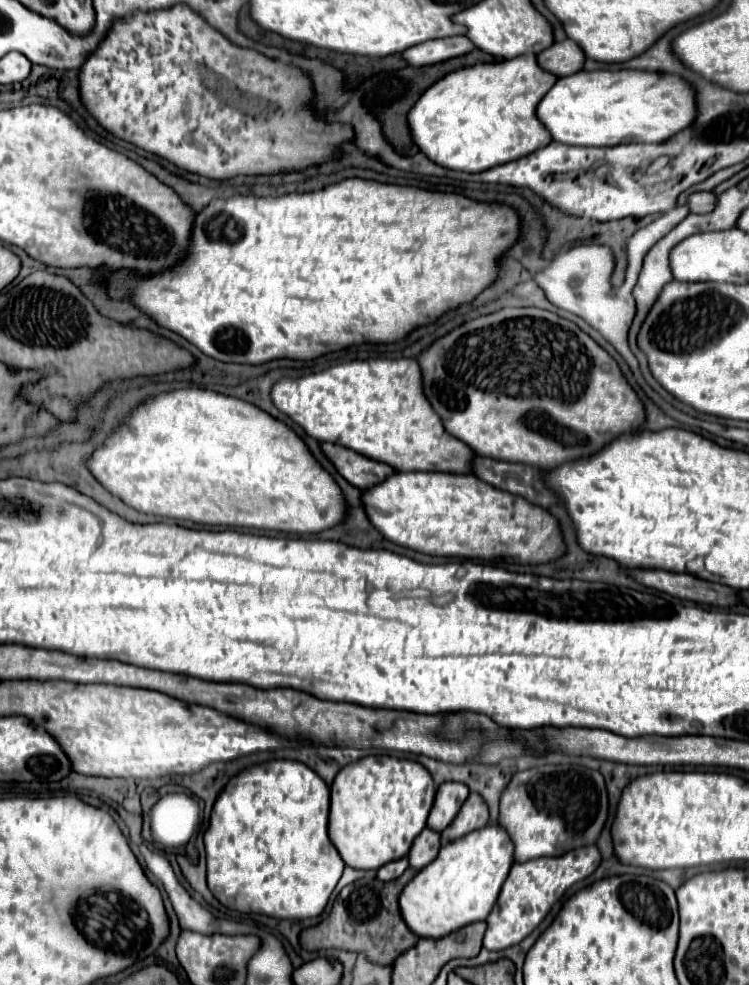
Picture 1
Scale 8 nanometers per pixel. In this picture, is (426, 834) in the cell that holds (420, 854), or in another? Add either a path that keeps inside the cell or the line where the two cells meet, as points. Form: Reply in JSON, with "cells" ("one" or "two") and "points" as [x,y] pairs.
{"cells":"one","points":[[421,844]]}

